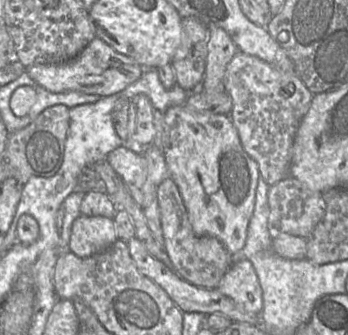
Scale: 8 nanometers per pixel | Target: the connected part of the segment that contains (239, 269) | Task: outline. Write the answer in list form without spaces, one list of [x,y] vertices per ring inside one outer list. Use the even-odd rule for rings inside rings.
[[[249,260],[233,263],[216,289],[248,313],[260,314],[263,308],[262,289]]]

